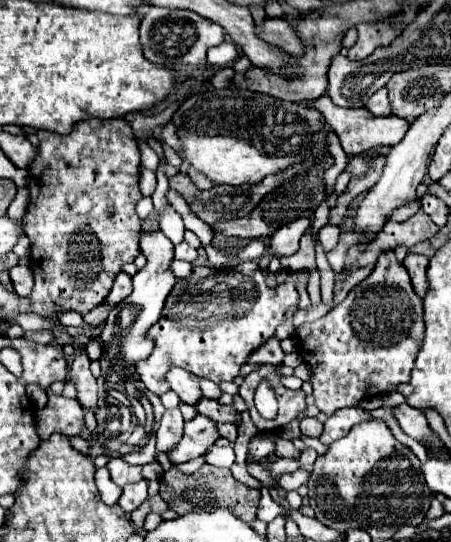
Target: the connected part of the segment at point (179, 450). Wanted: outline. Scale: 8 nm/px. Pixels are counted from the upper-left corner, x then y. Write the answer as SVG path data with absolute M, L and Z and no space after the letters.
M196 415L192 421L186 423L184 427L184 437L180 441L180 445L168 453L172 463L186 463L192 461L200 455L204 455L204 451L214 445L214 441L220 439L218 427L212 419L204 417L204 415Z

